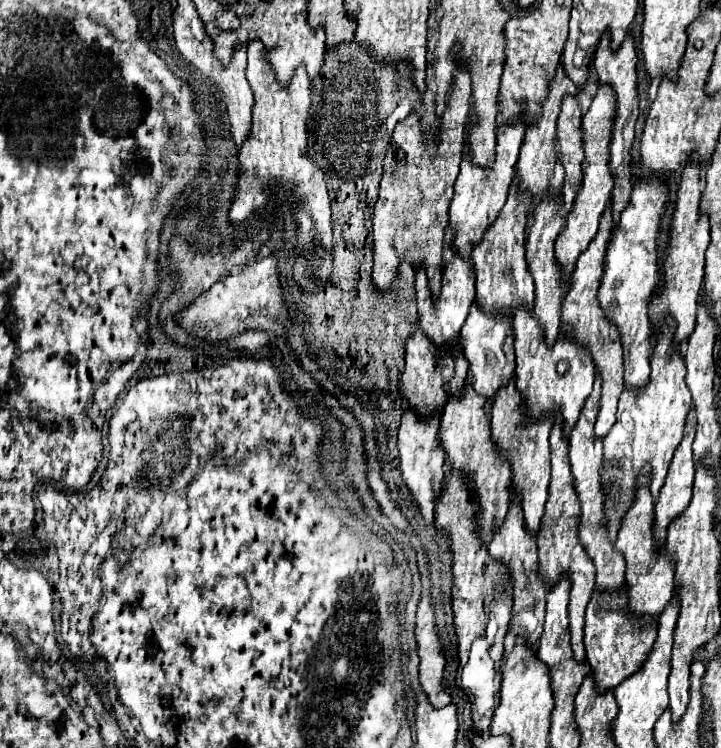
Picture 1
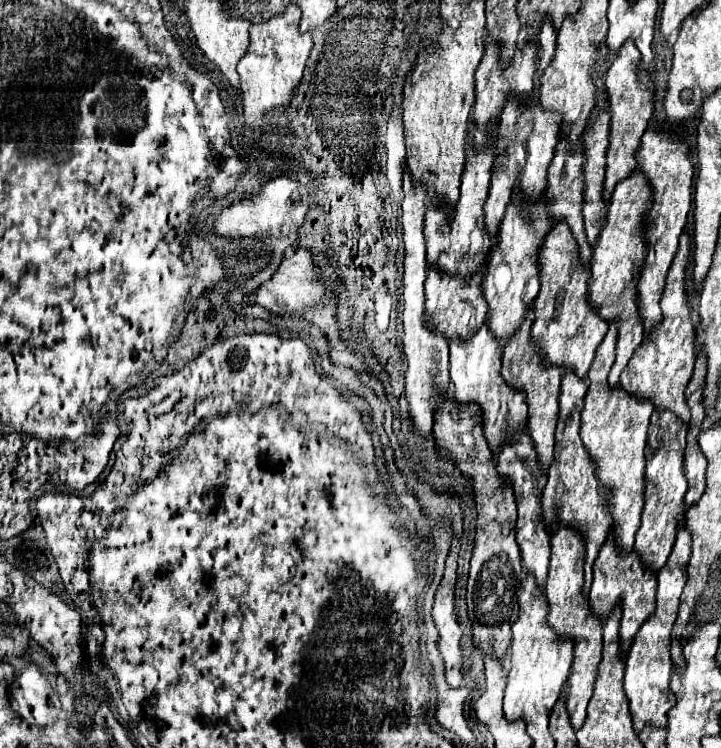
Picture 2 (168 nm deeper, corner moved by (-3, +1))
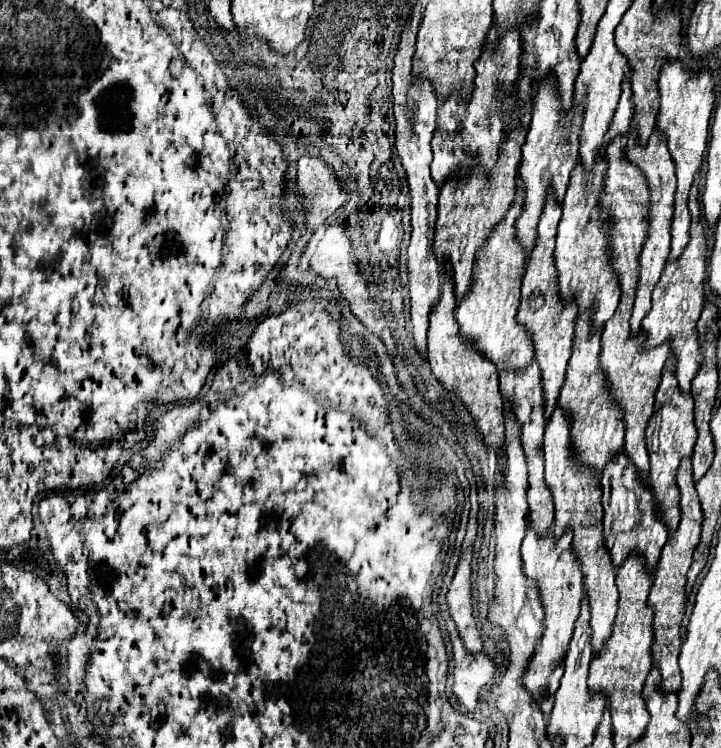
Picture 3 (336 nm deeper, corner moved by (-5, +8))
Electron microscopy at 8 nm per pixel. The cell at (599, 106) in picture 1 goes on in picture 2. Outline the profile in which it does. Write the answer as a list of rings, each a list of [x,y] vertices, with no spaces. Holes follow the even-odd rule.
[[[625,41],[621,51],[615,55],[607,75],[605,75],[605,93],[607,93],[607,109],[611,113],[611,135],[607,147],[607,169],[605,169],[605,185],[603,185],[603,201],[609,203],[609,197],[615,185],[629,177],[635,169],[635,151],[639,147],[641,135],[645,133],[651,111],[653,111],[653,85],[651,75],[643,75],[637,79],[637,63],[641,53],[635,49],[633,41]]]

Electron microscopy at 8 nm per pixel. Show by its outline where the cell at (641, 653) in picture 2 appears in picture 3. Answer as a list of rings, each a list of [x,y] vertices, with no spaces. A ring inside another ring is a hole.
[[[683,458],[679,472],[677,472],[677,484],[681,492],[681,522],[679,528],[669,536],[667,544],[663,546],[659,564],[657,564],[657,576],[655,584],[649,594],[649,606],[655,608],[655,642],[653,642],[653,662],[657,664],[661,676],[663,676],[663,690],[665,692],[677,692],[681,688],[681,670],[677,666],[677,654],[681,650],[681,618],[685,616],[685,604],[687,604],[687,572],[691,566],[693,552],[699,544],[701,536],[701,506],[693,482],[693,464],[691,458]]]

